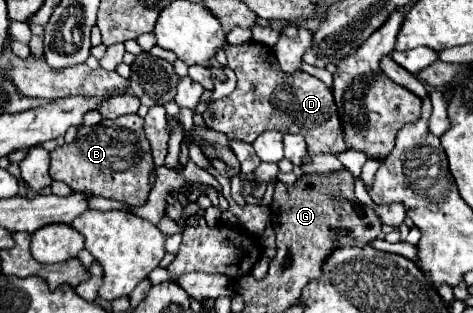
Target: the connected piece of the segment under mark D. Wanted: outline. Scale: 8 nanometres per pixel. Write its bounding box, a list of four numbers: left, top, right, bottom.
[202,42,346,154]

